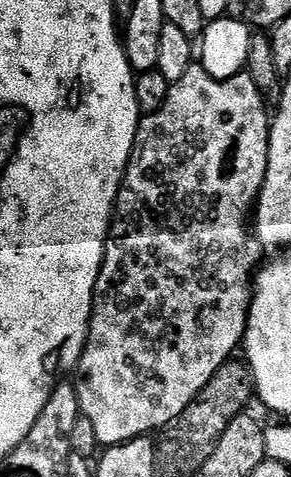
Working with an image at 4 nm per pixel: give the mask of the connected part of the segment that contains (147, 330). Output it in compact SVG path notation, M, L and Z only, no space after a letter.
M195 63L183 75L183 79L172 82L167 95L167 103L159 107L159 111L142 116L133 150L129 156L129 166L125 169L125 178L121 181L121 189L117 192L117 204L109 235L105 238L105 258L99 271L97 286L93 292L93 310L89 320L89 338L85 340L85 349L77 360L75 384L77 398L82 417L91 419L95 427L95 439L98 446L108 447L122 445L136 437L148 437L158 431L169 428L173 422L191 407L191 403L211 383L215 371L223 367L225 362L238 352L245 339L245 328L249 318L249 302L251 286L255 281L257 253L259 246L251 232L251 210L257 204L257 197L265 185L267 163L269 162L269 130L271 113L267 108L259 87L255 87L255 79L251 79L248 71L237 73L231 79L215 79L207 75L200 63Z

